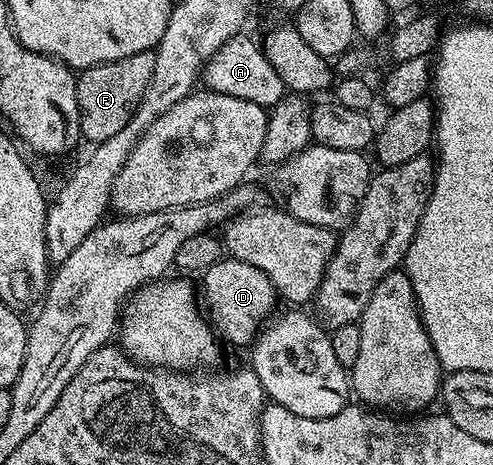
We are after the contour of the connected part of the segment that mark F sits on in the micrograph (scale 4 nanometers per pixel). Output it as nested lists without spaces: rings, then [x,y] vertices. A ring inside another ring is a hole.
[[[148,52],[128,55],[128,59],[116,59],[112,63],[81,70],[77,79],[82,137],[90,140],[90,143],[97,143],[104,139],[112,139],[116,131],[124,131],[124,127],[138,110],[140,99],[144,99],[148,79],[152,79],[155,67],[153,52]]]

